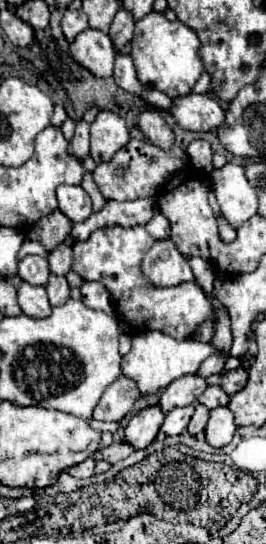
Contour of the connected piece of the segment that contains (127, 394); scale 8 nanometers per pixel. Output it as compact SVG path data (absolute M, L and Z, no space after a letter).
M128 376L114 380L102 394L98 406L94 408L94 420L122 420L132 412L136 400L140 400L140 390L136 382Z

